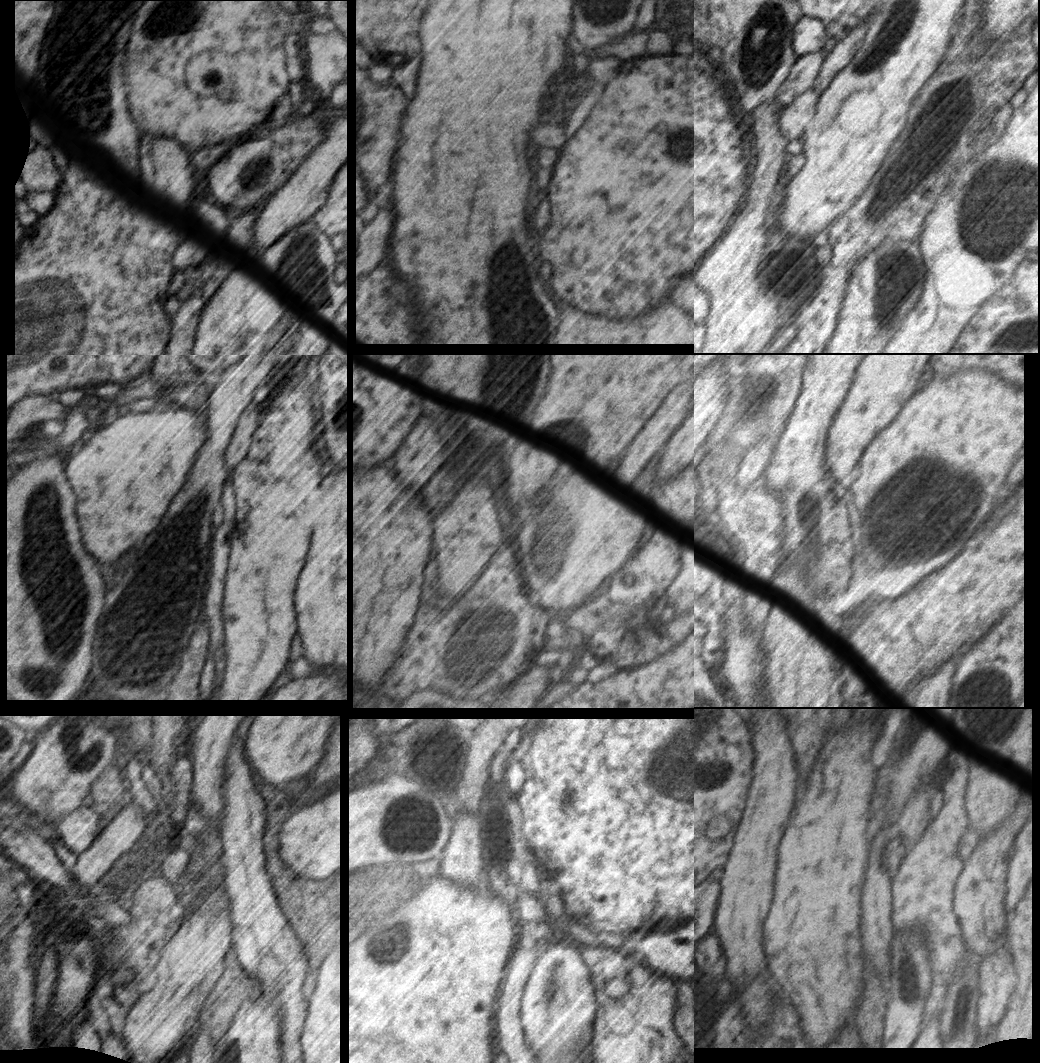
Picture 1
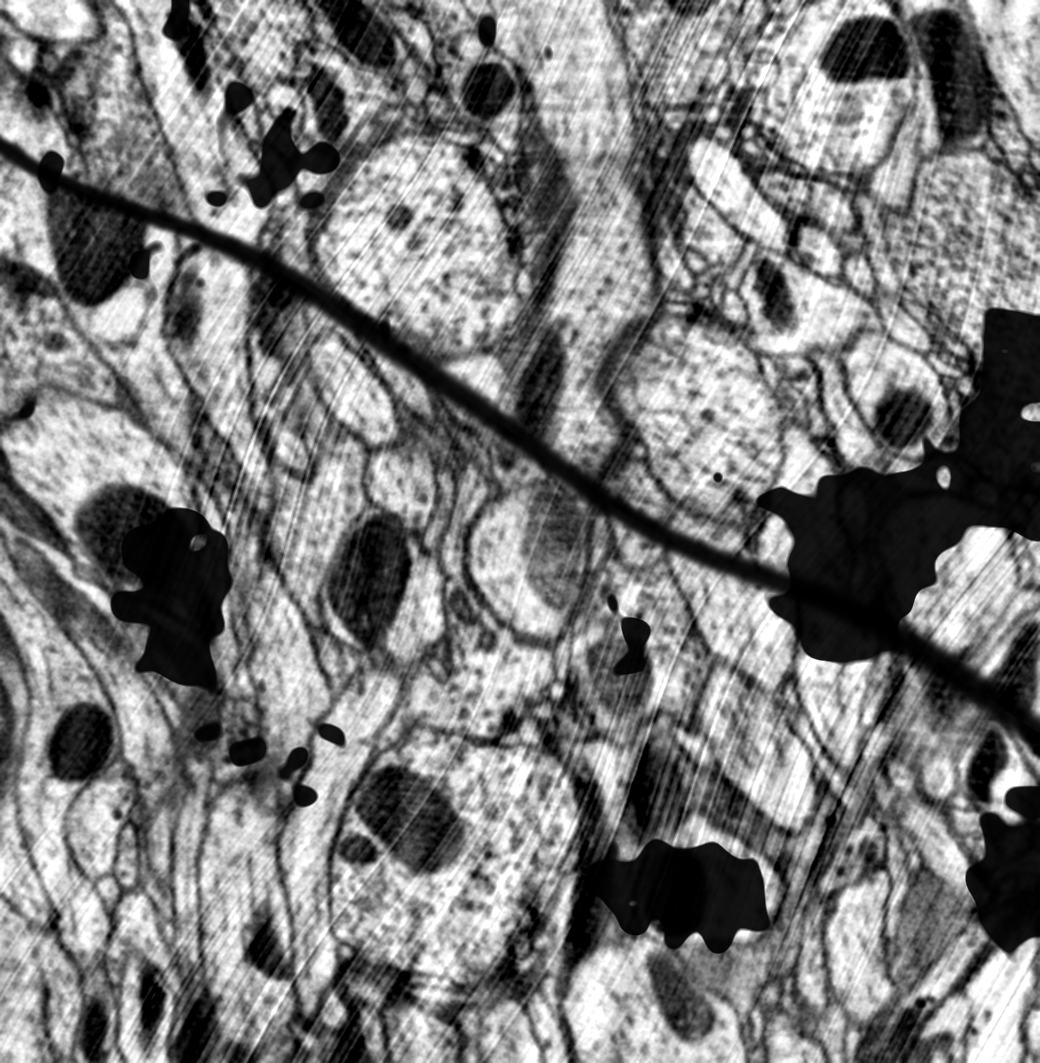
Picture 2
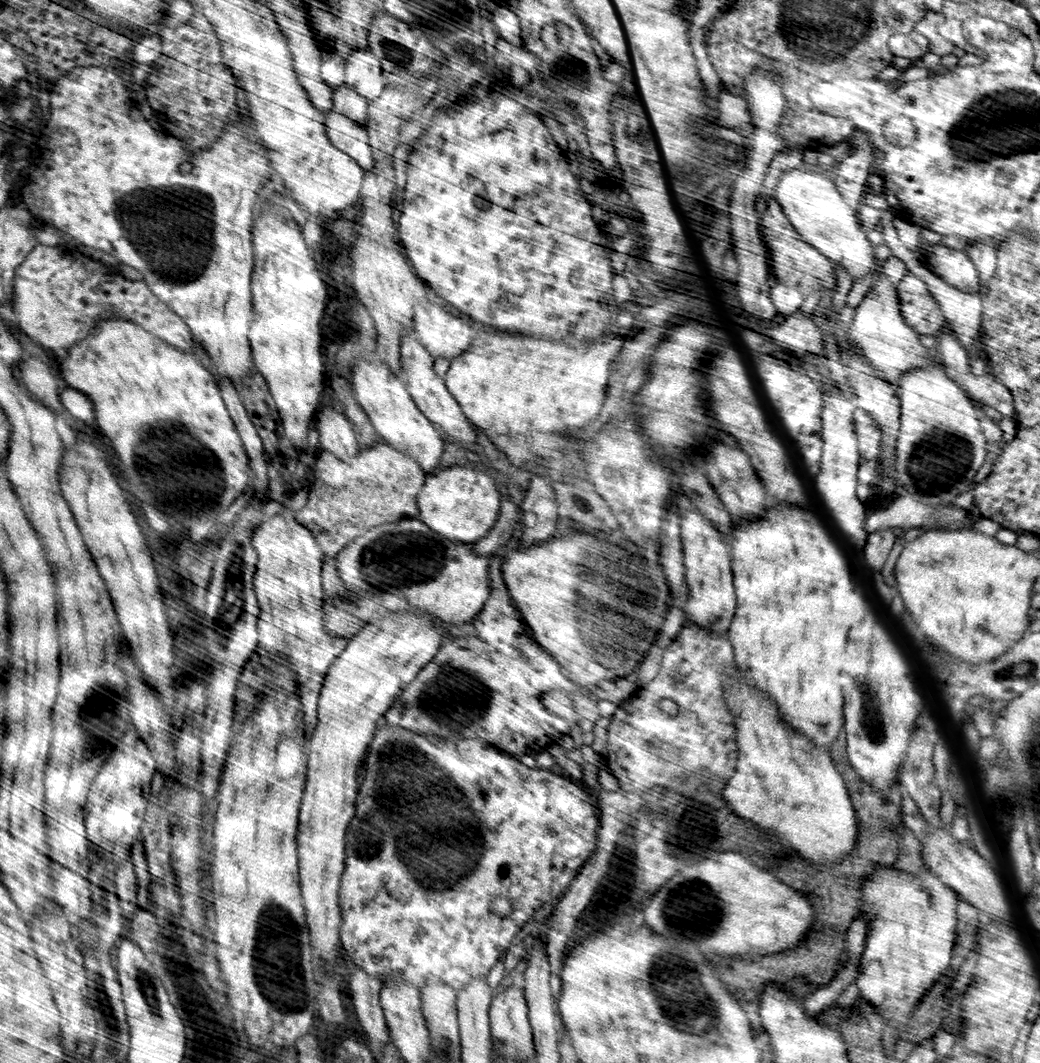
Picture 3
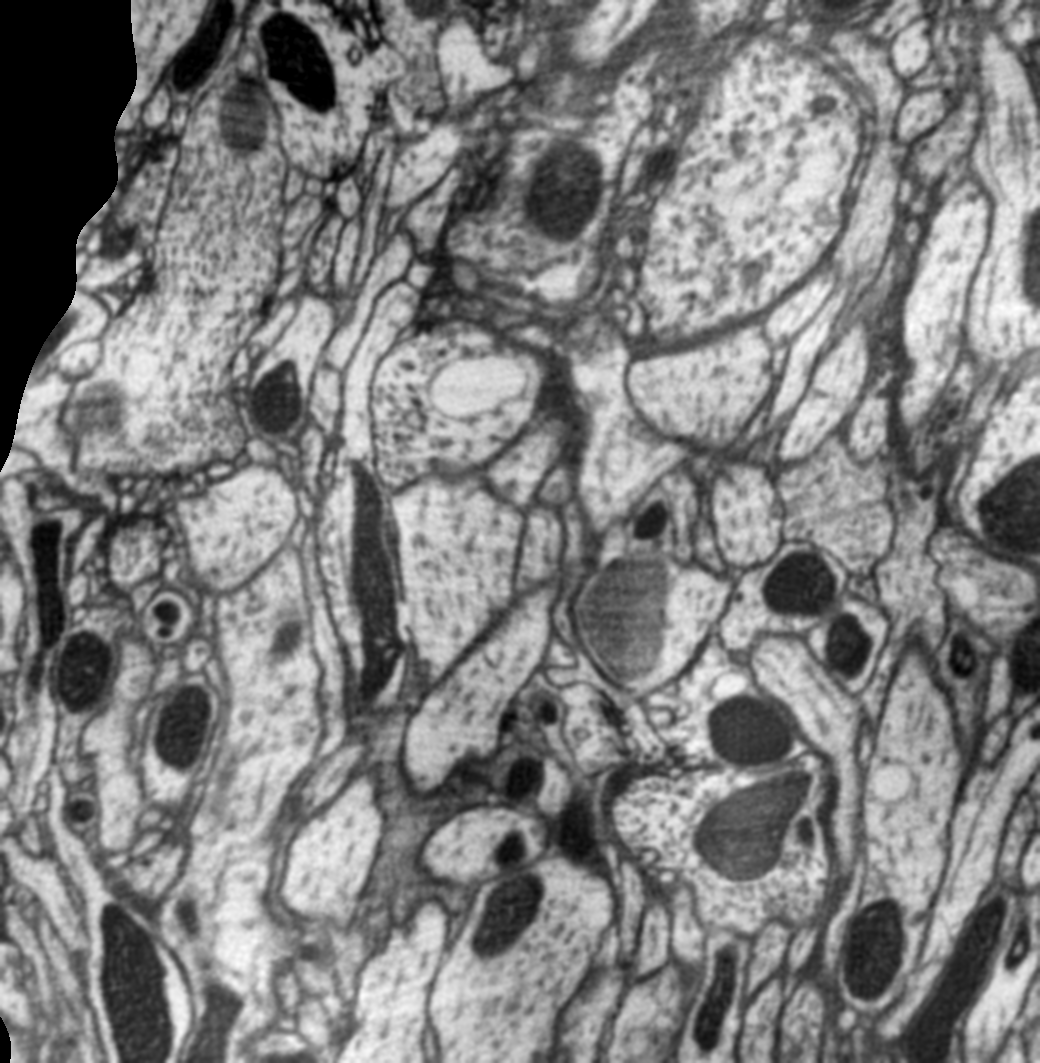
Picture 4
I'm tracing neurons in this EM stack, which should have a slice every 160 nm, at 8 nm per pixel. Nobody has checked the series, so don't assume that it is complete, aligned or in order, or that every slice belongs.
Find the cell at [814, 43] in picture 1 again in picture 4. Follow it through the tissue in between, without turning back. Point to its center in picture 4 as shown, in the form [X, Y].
[911, 50]

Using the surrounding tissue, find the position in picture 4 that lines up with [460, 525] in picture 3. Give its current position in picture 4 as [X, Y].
[752, 564]

